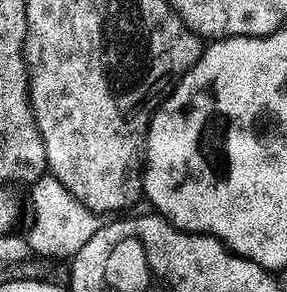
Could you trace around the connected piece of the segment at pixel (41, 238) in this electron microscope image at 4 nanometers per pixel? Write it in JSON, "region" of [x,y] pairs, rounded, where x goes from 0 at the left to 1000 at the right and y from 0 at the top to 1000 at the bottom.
{"region":[[[171,592],[146,599],[101,644],[111,750],[84,815],[115,870],[160,880],[254,877],[279,856],[303,849],[355,777],[362,757],[352,733],[334,733],[286,695],[202,613]]]}

